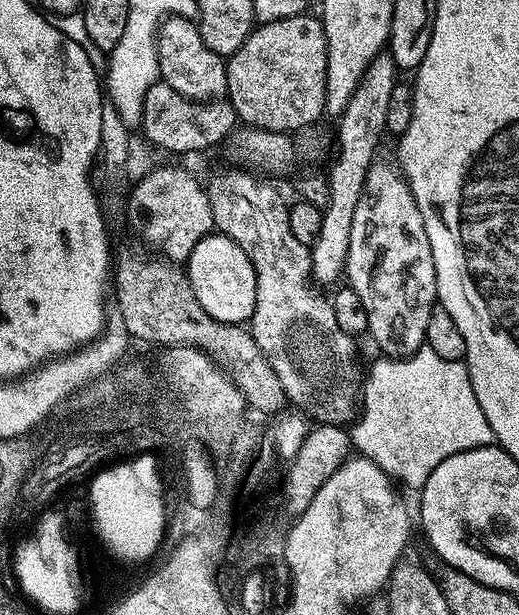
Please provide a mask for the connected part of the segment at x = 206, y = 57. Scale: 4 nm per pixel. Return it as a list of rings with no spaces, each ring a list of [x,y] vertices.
[[[169,17],[160,25],[157,55],[161,80],[177,89],[187,99],[207,102],[223,96],[228,89],[228,68],[225,60],[202,41],[197,24],[188,17]]]

